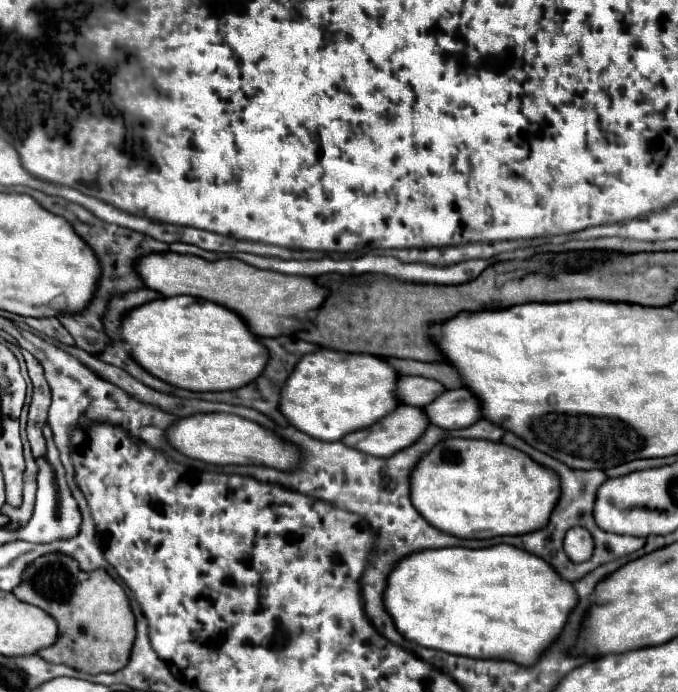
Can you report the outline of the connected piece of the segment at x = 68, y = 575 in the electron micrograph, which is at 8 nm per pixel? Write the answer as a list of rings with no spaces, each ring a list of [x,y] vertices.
[[[50,553],[28,565],[14,595],[24,603],[48,611],[58,623],[58,641],[52,647],[38,651],[42,659],[92,675],[114,673],[128,665],[136,639],[136,619],[124,589],[104,569],[82,573],[76,559]]]

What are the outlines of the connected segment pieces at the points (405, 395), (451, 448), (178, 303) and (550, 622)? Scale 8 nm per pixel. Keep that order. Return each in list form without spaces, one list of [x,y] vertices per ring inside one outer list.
[[[400,377],[398,379],[398,399],[406,405],[414,407],[426,407],[432,403],[438,395],[444,393],[444,385],[436,379],[426,379],[426,377]]]
[[[446,439],[442,443],[438,443],[428,455],[422,457],[422,461],[416,465],[416,469],[412,471],[412,503],[414,507],[424,515],[424,519],[434,525],[436,529],[450,533],[454,537],[464,537],[464,539],[492,539],[498,535],[524,535],[524,533],[532,533],[540,527],[544,527],[544,523],[548,523],[548,515],[552,515],[554,505],[560,501],[560,479],[556,477],[556,473],[552,469],[548,469],[546,465],[536,463],[534,459],[530,459],[526,453],[504,445],[504,443],[494,443],[494,441],[482,441],[482,439]]]
[[[188,295],[156,299],[124,317],[122,339],[130,355],[154,377],[188,391],[240,389],[264,371],[268,349],[232,311]]]
[[[500,543],[486,549],[428,549],[404,557],[388,577],[384,605],[396,629],[416,645],[478,659],[510,659],[516,665],[530,667],[560,637],[568,615],[578,605],[578,595],[574,585],[556,575],[544,559]]]

